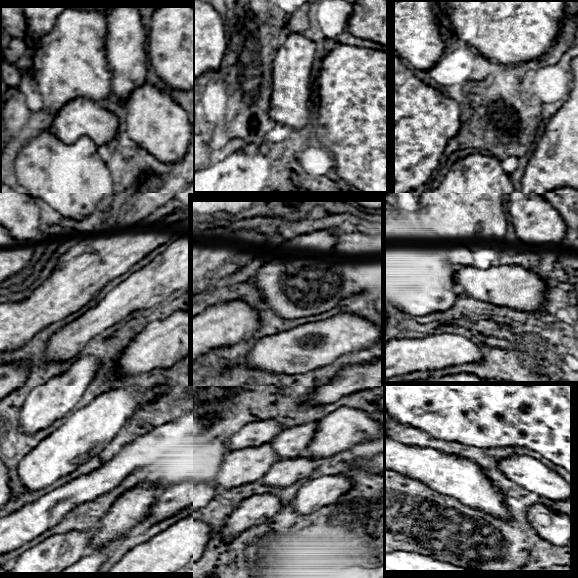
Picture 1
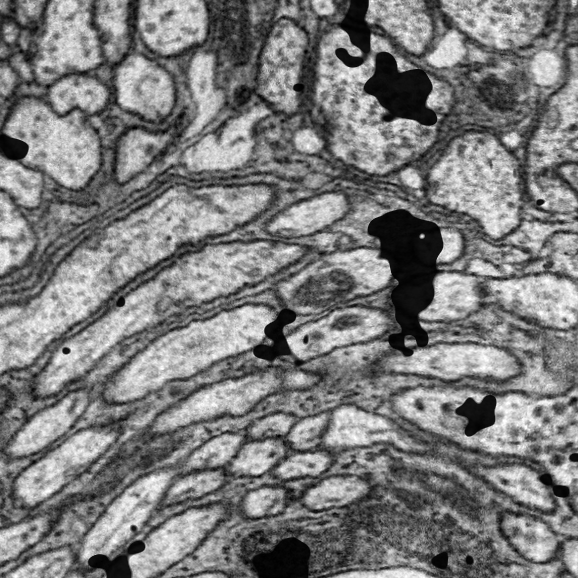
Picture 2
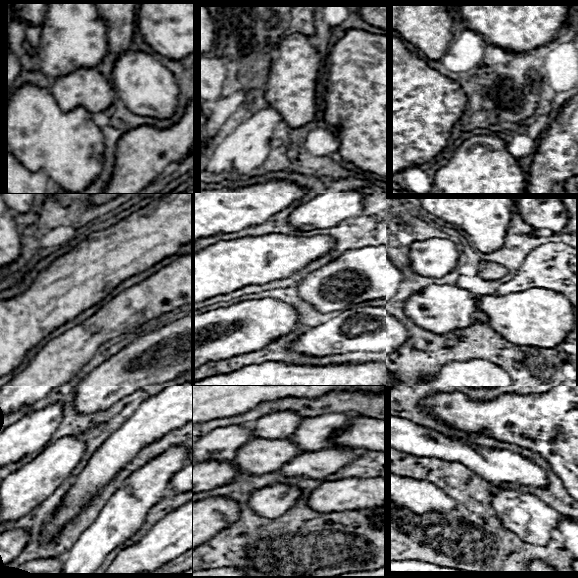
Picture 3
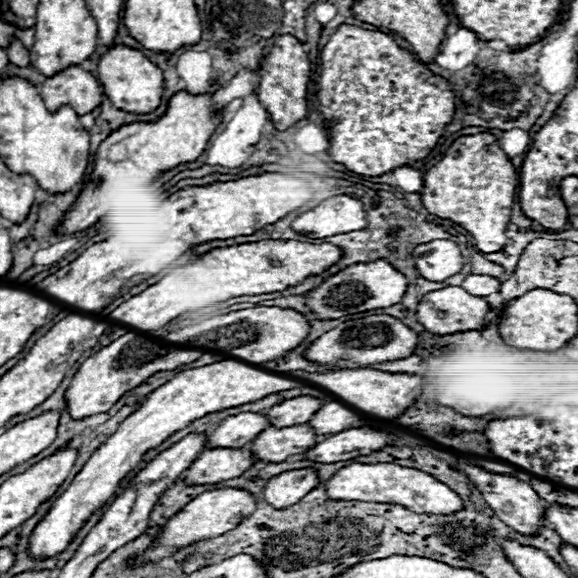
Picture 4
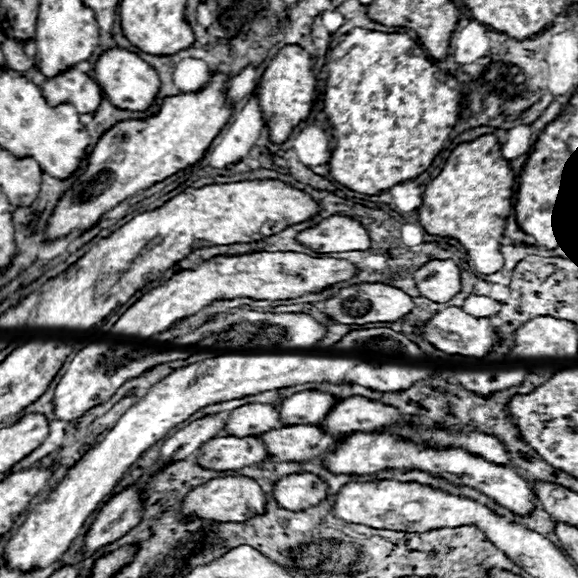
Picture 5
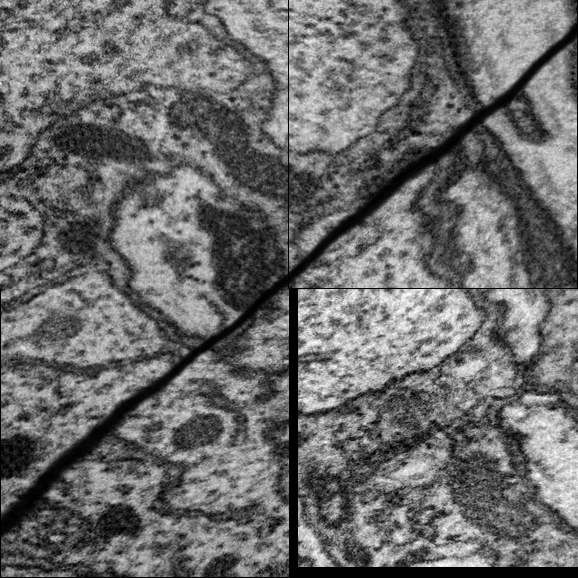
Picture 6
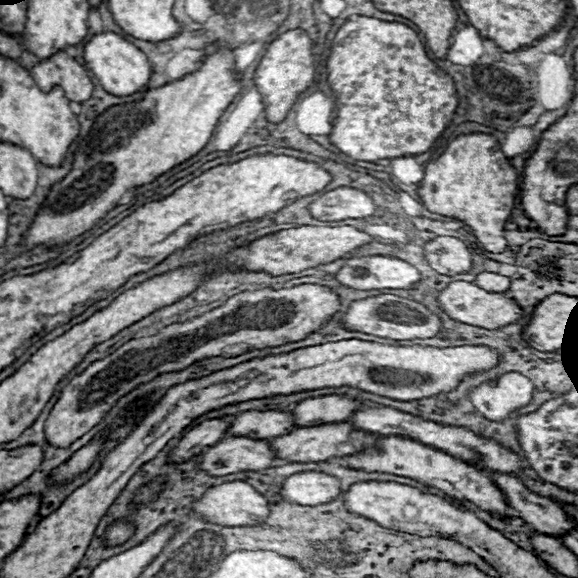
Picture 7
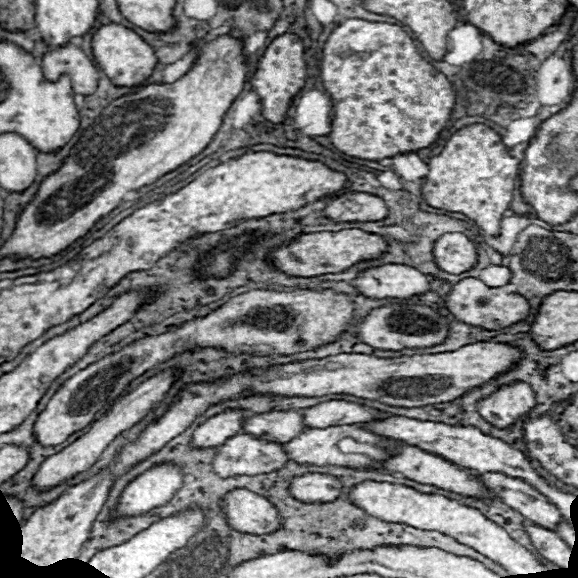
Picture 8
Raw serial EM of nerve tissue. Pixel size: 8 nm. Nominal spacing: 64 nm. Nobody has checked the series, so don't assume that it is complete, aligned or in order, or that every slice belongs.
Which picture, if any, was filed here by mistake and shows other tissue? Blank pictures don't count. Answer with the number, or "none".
6

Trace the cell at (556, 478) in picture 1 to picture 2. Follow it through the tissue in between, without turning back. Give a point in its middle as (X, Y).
(524, 485)

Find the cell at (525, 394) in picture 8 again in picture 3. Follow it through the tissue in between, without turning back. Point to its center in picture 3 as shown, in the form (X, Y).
(480, 381)

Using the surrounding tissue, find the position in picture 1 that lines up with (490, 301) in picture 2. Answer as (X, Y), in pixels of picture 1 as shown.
(471, 292)

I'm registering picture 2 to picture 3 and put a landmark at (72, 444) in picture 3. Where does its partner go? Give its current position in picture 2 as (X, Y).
(81, 445)

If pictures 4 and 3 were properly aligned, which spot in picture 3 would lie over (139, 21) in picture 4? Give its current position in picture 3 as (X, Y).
(148, 20)

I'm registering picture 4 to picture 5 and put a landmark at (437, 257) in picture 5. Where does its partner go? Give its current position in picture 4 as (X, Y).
(440, 237)

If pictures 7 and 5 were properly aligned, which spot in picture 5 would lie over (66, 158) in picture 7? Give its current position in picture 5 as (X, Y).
(70, 162)

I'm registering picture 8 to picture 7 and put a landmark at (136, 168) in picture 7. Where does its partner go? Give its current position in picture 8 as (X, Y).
(138, 167)

